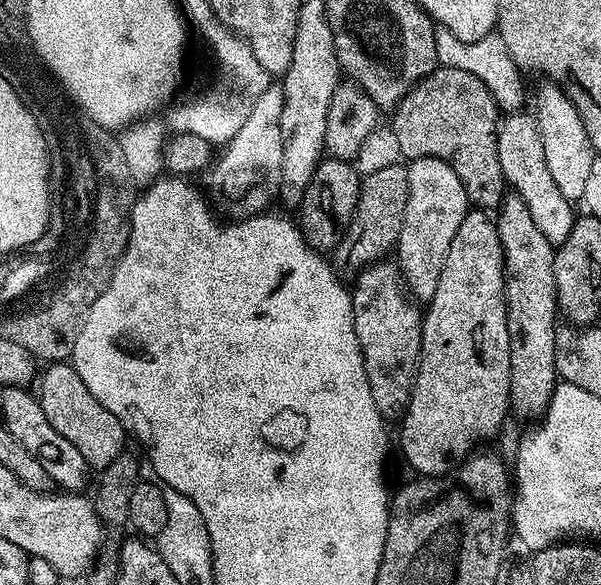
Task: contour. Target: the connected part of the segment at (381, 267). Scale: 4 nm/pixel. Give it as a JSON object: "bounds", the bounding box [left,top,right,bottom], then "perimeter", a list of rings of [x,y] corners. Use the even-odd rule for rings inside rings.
{"bounds":[351,260,422,420],"perimeter":[[[381,260],[355,275],[356,287],[351,287],[352,315],[354,316],[354,332],[360,341],[360,350],[364,354],[364,371],[370,384],[370,396],[374,396],[374,404],[380,417],[385,420],[399,419],[408,409],[408,401],[412,395],[412,382],[416,378],[416,365],[420,363],[420,327],[422,310],[410,297],[403,281],[399,265],[392,260]]]}

